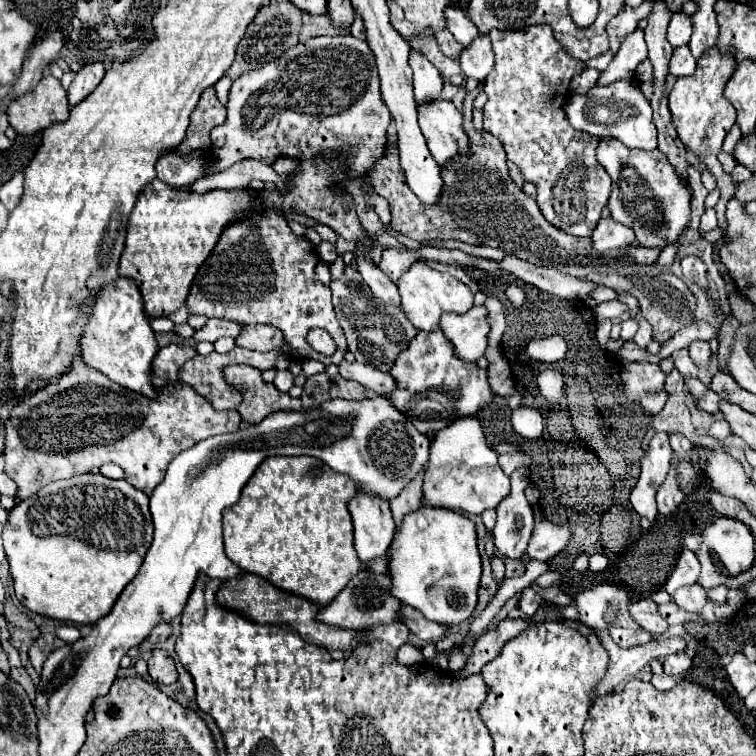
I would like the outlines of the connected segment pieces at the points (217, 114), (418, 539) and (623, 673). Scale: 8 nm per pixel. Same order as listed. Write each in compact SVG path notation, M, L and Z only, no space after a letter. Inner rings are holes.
M214 86L206 88L200 96L196 110L192 112L190 128L184 142L178 146L180 154L190 154L192 150L210 150L210 132L214 126L222 124L226 118L226 106L218 100Z
M420 506L416 512L410 512L402 520L402 528L394 536L392 556L390 556L390 576L392 576L392 594L402 602L418 608L428 620L456 626L472 616L478 600L478 584L482 576L482 562L478 552L476 524L466 516L454 510L432 510Z
M606 630L598 632L598 638L602 646L608 650L610 656L610 668L608 668L608 678L604 678L604 686L598 686L598 694L608 694L614 690L620 680L636 676L646 664L650 664L656 658L666 658L672 652L682 652L684 650L684 640L682 638L660 638L652 640L648 644L638 644L632 648L620 648Z

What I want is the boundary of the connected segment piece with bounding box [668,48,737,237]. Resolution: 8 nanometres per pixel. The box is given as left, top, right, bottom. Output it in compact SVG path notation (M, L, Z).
M708 50L708 54L704 54L704 58L698 62L696 72L692 76L682 76L676 80L672 92L670 92L670 112L672 112L672 124L678 132L678 138L682 140L682 144L692 150L696 154L696 158L706 164L706 168L714 174L717 186L720 189L720 199L715 206L718 218L718 226L722 229L722 236L726 233L726 205L730 199L734 197L737 184L733 183L730 175L722 170L721 163L718 162L718 152L722 148L722 142L726 138L726 134L730 132L730 128L734 126L736 120L736 110L734 106L728 104L728 100L724 100L722 90L728 82L728 78L734 72L734 62L732 62L732 54L720 54L720 50Z

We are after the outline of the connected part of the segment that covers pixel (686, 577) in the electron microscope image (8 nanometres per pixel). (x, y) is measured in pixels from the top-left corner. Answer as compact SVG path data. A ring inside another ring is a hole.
M682 548L676 560L676 566L672 570L672 576L668 578L664 590L676 592L680 586L694 584L700 576L700 562L692 550Z

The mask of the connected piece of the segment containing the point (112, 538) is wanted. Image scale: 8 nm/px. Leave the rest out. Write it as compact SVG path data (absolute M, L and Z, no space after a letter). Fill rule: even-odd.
M82 474L78 478L52 482L14 506L2 532L16 598L28 610L46 618L78 626L94 624L112 610L126 584L136 576L152 544L152 534L154 524L148 510L148 496L126 480L112 480L102 474Z

